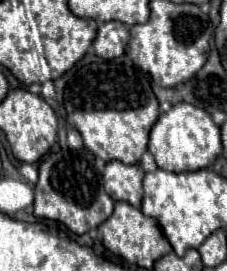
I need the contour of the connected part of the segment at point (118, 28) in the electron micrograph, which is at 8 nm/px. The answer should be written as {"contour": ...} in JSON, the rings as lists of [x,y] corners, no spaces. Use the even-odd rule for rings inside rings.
{"contour":[[[104,22],[98,26],[98,34],[94,40],[94,52],[104,58],[112,60],[124,54],[124,48],[128,44],[128,28],[122,22]]]}

